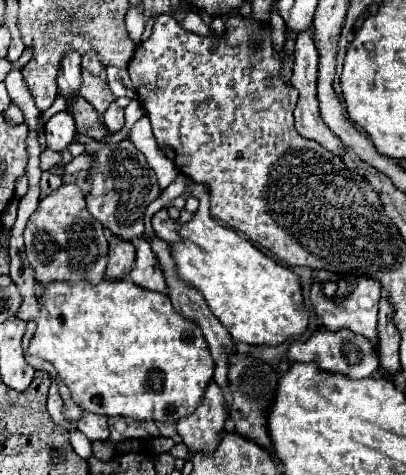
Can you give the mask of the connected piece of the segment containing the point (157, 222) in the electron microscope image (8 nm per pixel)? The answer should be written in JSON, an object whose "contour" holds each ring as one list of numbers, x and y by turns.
{"contour":[[161,208,157,214,153,214,151,224,153,224,153,232,155,232,159,238,163,238,165,242,177,240,177,236,175,236,175,232,177,232,177,222,169,218,169,214,167,214,165,208]]}

